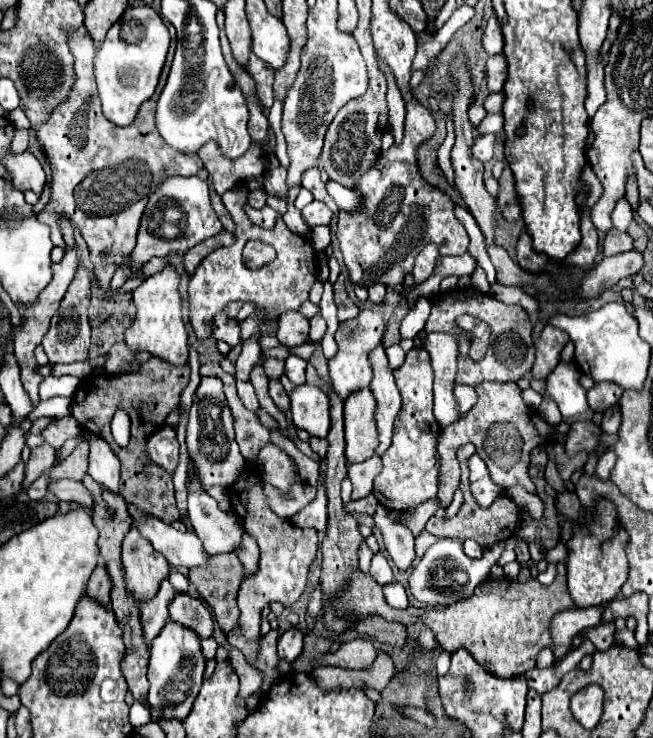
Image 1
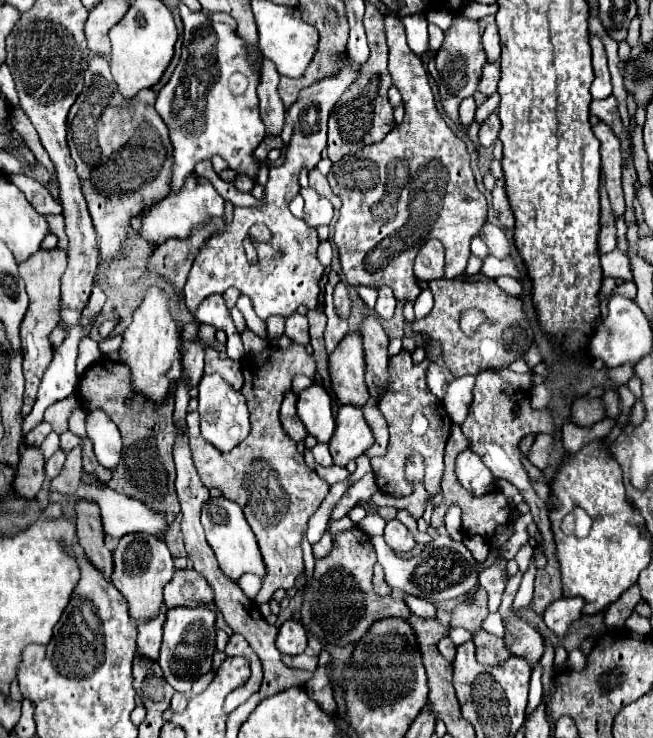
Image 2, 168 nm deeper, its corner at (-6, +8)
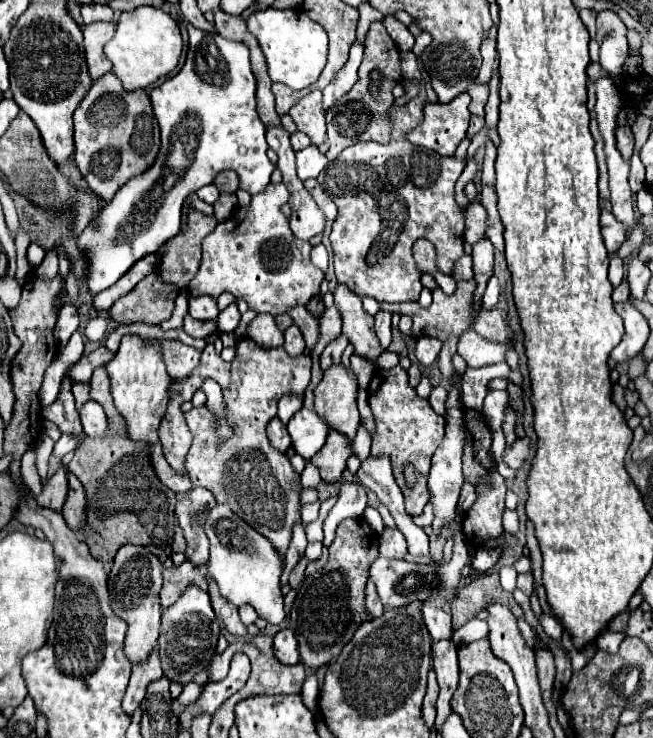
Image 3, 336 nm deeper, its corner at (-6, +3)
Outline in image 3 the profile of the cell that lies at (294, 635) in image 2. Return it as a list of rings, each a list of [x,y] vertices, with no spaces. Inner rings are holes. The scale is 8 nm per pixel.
[[[281,629],[273,639],[273,653],[279,663],[295,665],[299,663],[299,647],[291,629]]]

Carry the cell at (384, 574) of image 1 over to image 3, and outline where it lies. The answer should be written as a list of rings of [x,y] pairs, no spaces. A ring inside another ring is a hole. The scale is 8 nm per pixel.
[[[369,581],[367,583],[367,589],[365,589],[365,609],[367,609],[367,617],[369,619],[375,619],[383,613],[383,605],[379,601],[379,595],[375,591],[375,585]]]

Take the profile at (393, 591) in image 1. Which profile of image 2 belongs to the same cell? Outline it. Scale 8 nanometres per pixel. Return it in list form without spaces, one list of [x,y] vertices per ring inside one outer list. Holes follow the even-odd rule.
[[[403,594],[403,600],[405,604],[409,606],[409,610],[415,614],[415,616],[421,616],[421,618],[435,618],[435,606],[423,598],[417,598],[417,596],[407,596]]]

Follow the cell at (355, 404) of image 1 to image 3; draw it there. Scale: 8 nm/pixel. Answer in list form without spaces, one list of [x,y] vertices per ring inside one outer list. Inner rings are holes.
[[[331,429],[323,449],[319,449],[315,457],[311,457],[311,463],[319,469],[321,479],[325,483],[337,483],[341,479],[341,473],[347,467],[349,455],[351,455],[351,443],[347,441],[347,437]]]

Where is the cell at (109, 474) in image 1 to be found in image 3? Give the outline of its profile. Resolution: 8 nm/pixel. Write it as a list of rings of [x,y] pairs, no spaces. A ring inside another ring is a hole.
[[[87,401],[81,409],[81,423],[83,423],[83,431],[87,435],[93,435],[93,437],[101,437],[105,431],[107,431],[107,417],[105,417],[105,411],[103,407],[97,403],[97,401]]]

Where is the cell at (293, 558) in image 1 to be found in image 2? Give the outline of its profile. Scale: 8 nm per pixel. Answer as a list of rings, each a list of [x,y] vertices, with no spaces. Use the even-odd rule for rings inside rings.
[[[293,344],[289,350],[267,348],[261,354],[247,354],[241,364],[245,376],[241,394],[249,404],[251,434],[237,448],[233,448],[233,452],[221,454],[201,438],[197,412],[187,414],[187,428],[189,446],[199,478],[207,488],[219,488],[227,500],[239,504],[253,534],[257,536],[267,574],[263,578],[259,594],[255,596],[255,604],[263,604],[269,602],[275,590],[293,588],[295,580],[303,574],[305,566],[301,542],[305,538],[309,518],[317,512],[329,492],[329,484],[305,464],[295,440],[289,440],[279,422],[279,406],[283,394],[291,388],[293,376],[307,374],[311,378],[315,374],[315,358],[307,354],[305,346]]]

